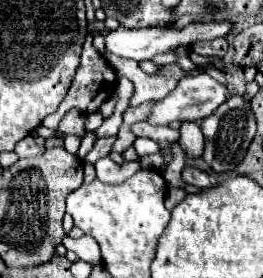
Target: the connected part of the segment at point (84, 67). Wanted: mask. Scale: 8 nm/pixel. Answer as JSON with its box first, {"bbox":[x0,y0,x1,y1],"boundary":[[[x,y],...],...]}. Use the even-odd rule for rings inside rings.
{"bbox":[43,34,115,131],"boundary":[[[87,34],[79,69],[69,87],[69,93],[63,99],[63,103],[59,105],[59,109],[43,121],[43,125],[51,131],[57,131],[59,121],[73,107],[79,109],[83,115],[99,111],[99,105],[103,101],[107,101],[113,87],[115,87],[115,71],[109,67],[109,63],[103,59],[103,55],[93,46],[93,37]],[[103,85],[105,85],[105,91],[103,91]]]}

